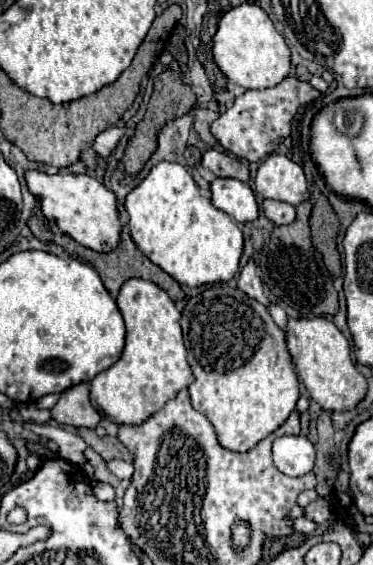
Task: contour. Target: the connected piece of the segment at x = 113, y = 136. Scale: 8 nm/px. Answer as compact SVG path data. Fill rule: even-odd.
M106 128L102 134L96 136L96 142L94 142L94 150L100 154L100 156L110 156L110 152L116 148L118 140L122 138L126 130L124 128Z

